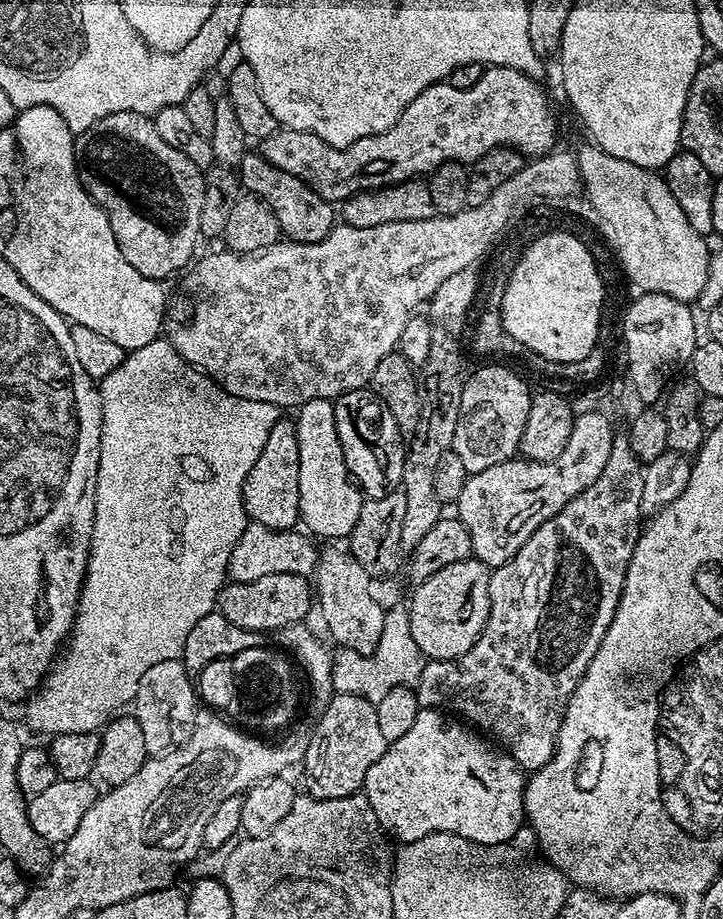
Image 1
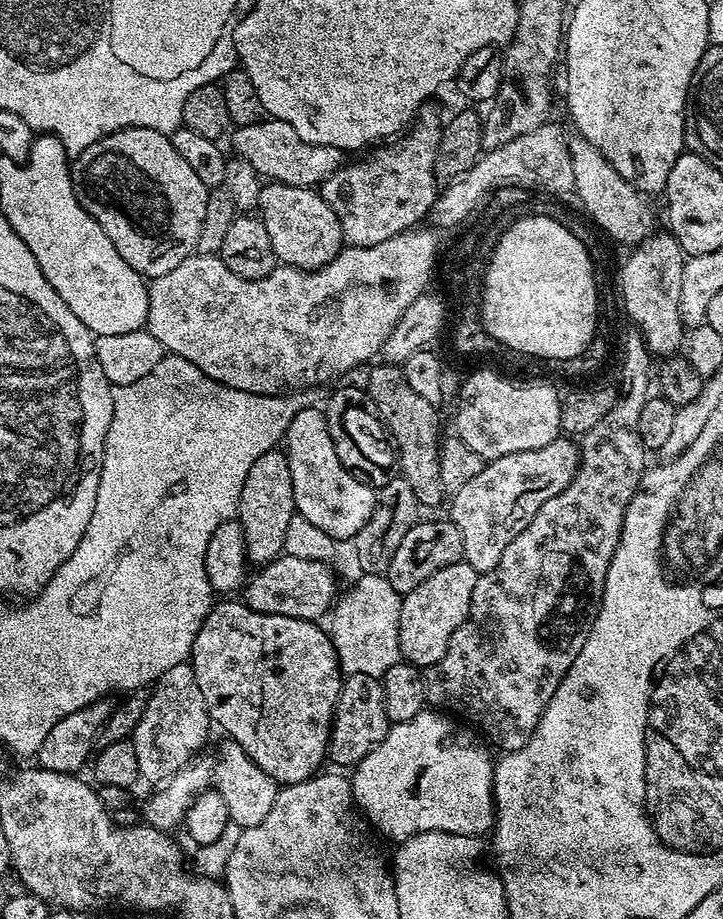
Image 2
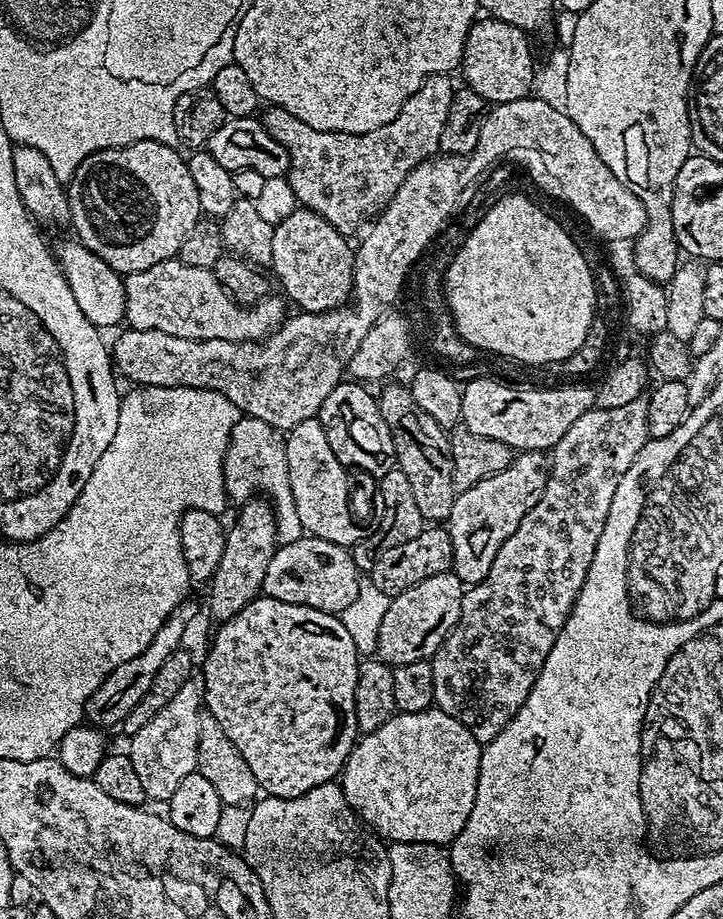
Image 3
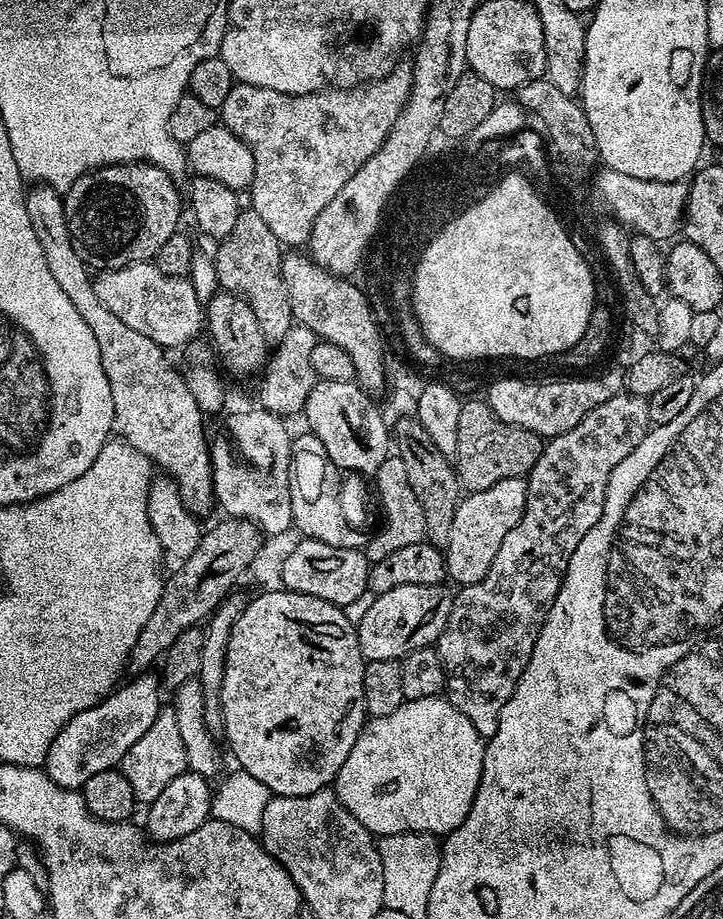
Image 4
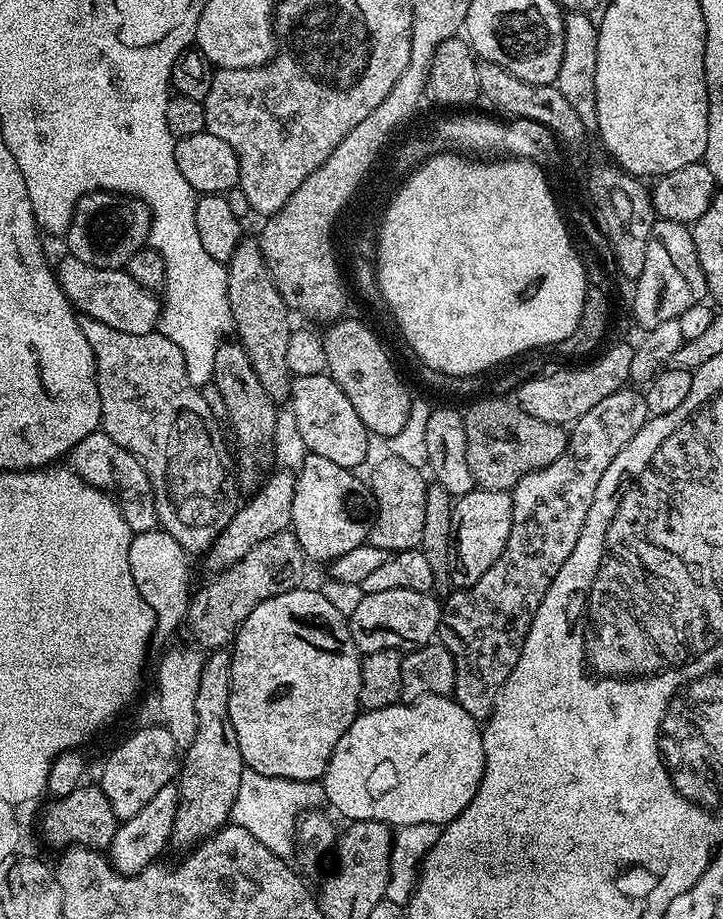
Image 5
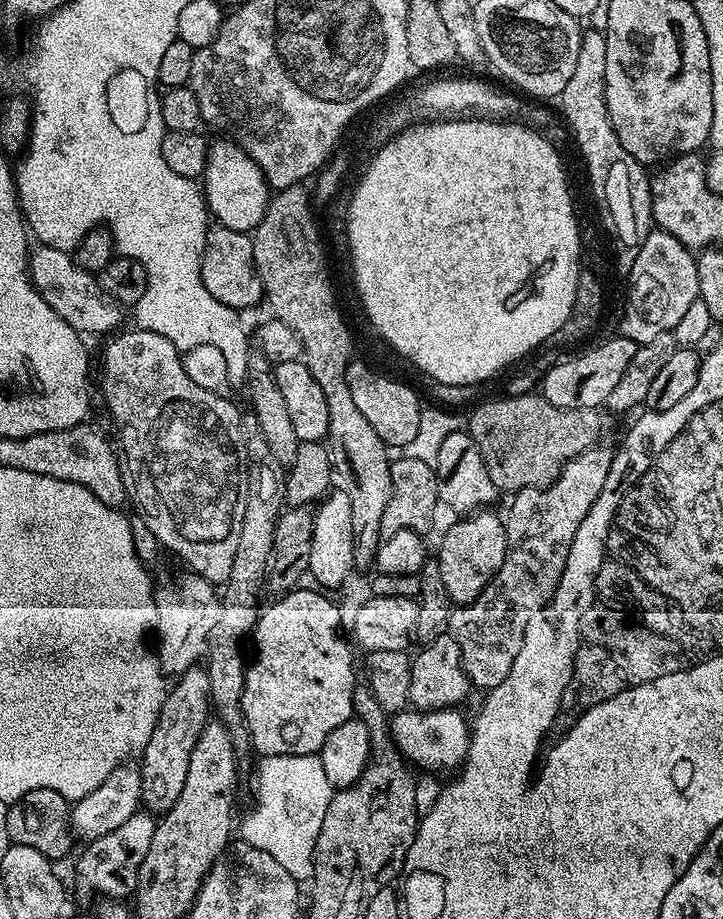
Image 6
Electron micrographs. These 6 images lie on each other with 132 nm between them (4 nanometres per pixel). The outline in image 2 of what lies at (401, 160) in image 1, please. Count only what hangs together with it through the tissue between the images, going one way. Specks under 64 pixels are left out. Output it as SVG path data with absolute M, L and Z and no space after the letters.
M268 118L263 124L242 126L236 128L231 136L233 148L231 151L246 162L250 162L257 176L268 182L299 188L316 188L323 184L327 176L334 174L342 164L342 156L337 149L318 146L298 138L298 134L294 134L294 126L281 120Z

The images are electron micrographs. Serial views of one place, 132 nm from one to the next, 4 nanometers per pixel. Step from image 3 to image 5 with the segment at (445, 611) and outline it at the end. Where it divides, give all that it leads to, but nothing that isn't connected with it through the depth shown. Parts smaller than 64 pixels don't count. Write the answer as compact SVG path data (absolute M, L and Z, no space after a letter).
M381 590L378 594L364 595L362 602L358 602L358 607L354 609L354 614L347 617L348 629L354 638L357 650L361 654L377 652L378 650L396 650L403 654L405 652L413 652L414 649L431 644L437 639L440 631L441 611L441 601L432 592Z

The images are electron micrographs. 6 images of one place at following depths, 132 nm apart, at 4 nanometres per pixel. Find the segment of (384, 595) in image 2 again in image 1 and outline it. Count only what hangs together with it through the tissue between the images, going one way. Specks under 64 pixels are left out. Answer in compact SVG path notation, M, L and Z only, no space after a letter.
M403 603L396 604L385 611L382 634L378 638L378 646L371 654L356 652L353 648L343 646L335 649L332 657L332 686L336 692L356 693L376 703L395 685L403 682L417 683L425 663L426 657L418 650L414 634L410 634L408 609Z

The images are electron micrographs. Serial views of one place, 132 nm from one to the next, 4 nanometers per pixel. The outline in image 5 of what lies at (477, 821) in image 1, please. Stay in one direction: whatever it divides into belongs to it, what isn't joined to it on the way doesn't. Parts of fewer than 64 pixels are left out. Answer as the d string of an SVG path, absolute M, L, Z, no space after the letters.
M423 696L411 703L401 702L361 711L346 734L338 738L334 754L330 754L330 762L322 777L322 796L348 822L380 820L396 828L414 826L418 822L443 826L470 806L470 798L474 798L483 773L484 734L481 725L462 710L455 698Z

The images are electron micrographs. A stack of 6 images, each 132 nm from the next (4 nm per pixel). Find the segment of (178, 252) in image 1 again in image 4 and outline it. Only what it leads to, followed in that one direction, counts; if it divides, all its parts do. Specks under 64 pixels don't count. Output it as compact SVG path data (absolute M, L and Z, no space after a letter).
M110 164L107 168L95 168L92 172L87 172L78 182L74 182L68 187L67 192L63 193L64 209L66 218L70 226L70 238L74 242L74 250L83 258L84 263L92 270L107 270L110 268L121 268L127 264L137 264L143 260L151 261L162 250L162 246L174 235L181 227L180 225L180 200L182 204L182 192L176 189L177 181L166 170L162 170L153 164Z

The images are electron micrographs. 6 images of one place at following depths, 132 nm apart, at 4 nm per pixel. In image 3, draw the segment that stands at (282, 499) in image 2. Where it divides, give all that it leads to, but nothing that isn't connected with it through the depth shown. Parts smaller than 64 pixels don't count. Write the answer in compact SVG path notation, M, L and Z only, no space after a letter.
M253 498L239 505L236 521L226 528L226 546L222 550L222 562L212 575L208 592L208 612L217 625L225 624L238 610L242 610L261 595L266 578L266 566L274 558L278 547L276 539L276 515L272 505L264 498Z

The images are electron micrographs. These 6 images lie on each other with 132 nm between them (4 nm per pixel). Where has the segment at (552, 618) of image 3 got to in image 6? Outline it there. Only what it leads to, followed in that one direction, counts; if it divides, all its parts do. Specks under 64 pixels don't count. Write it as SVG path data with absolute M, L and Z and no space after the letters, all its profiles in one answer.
M603 443L595 444L593 448L582 450L582 454L570 458L560 477L549 488L527 488L511 497L512 505L506 515L508 549L498 574L490 578L486 590L482 590L474 602L453 607L448 614L448 632L454 642L458 642L468 683L473 689L491 690L502 682L502 678L506 678L506 674L510 674L510 666L514 666L514 658L518 658L518 650L522 650L522 638L526 634L526 626L530 626L530 618L534 618L534 614L538 614L538 610L542 610L542 606L546 606L556 593L574 534L578 534L582 518L590 514L590 506L598 502L598 494L602 494L602 486L606 486L606 478L610 474L614 452L604 447Z

